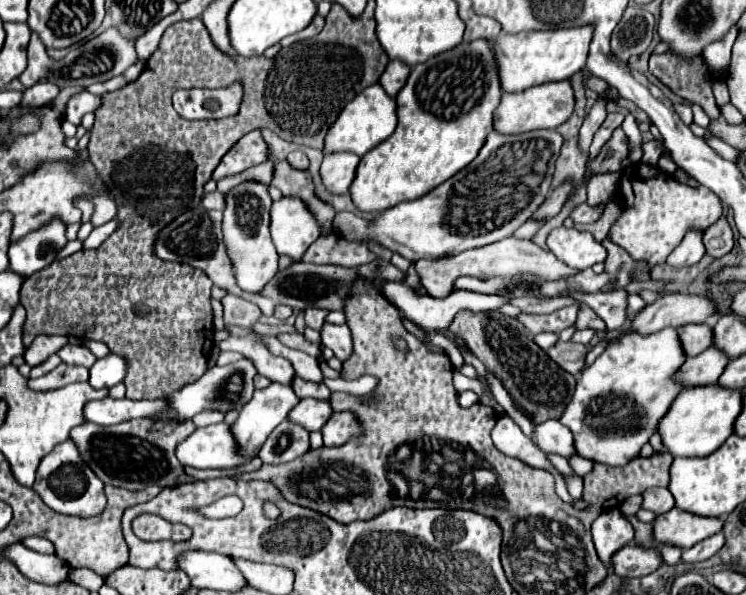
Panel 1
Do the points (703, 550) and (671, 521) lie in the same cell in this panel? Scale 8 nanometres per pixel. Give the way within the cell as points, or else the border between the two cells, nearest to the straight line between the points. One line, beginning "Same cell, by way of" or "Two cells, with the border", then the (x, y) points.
Two cells, with the border (683, 549), (691, 548), (698, 542), (723, 531)

